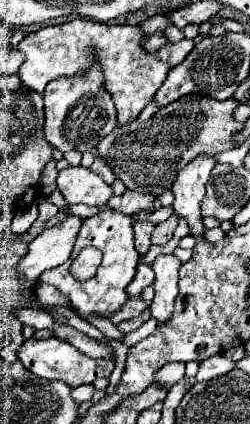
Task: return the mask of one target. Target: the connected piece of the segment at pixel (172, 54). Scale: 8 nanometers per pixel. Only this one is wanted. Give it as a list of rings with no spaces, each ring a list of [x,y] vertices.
[[[78,16],[66,24],[56,24],[56,26],[46,26],[40,28],[34,34],[28,34],[16,48],[26,56],[24,64],[18,70],[18,78],[28,86],[30,90],[44,92],[44,86],[50,80],[62,78],[62,76],[74,76],[80,70],[88,66],[88,60],[92,60],[92,50],[94,46],[100,62],[102,62],[102,72],[106,78],[106,90],[114,98],[114,106],[118,112],[118,124],[126,124],[134,120],[142,108],[152,100],[152,94],[162,86],[166,80],[166,74],[170,68],[178,66],[192,50],[194,40],[180,40],[176,44],[166,42],[158,52],[148,54],[140,48],[144,34],[138,26],[122,26],[122,24],[102,24],[94,22],[92,18]]]

